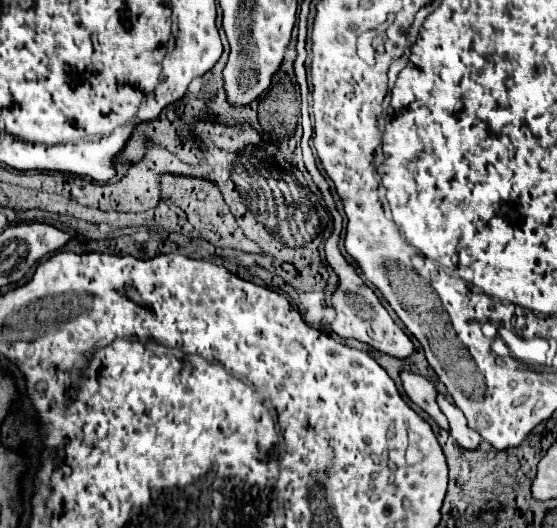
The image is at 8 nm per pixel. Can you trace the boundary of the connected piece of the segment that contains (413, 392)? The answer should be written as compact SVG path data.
M407 370L401 372L401 380L403 380L403 388L405 388L405 394L409 396L409 400L413 404L417 404L419 408L423 408L443 430L449 430L447 418L443 416L443 412L439 410L439 406L435 402L435 396L437 396L435 386L429 380L425 380L423 376L407 372Z

